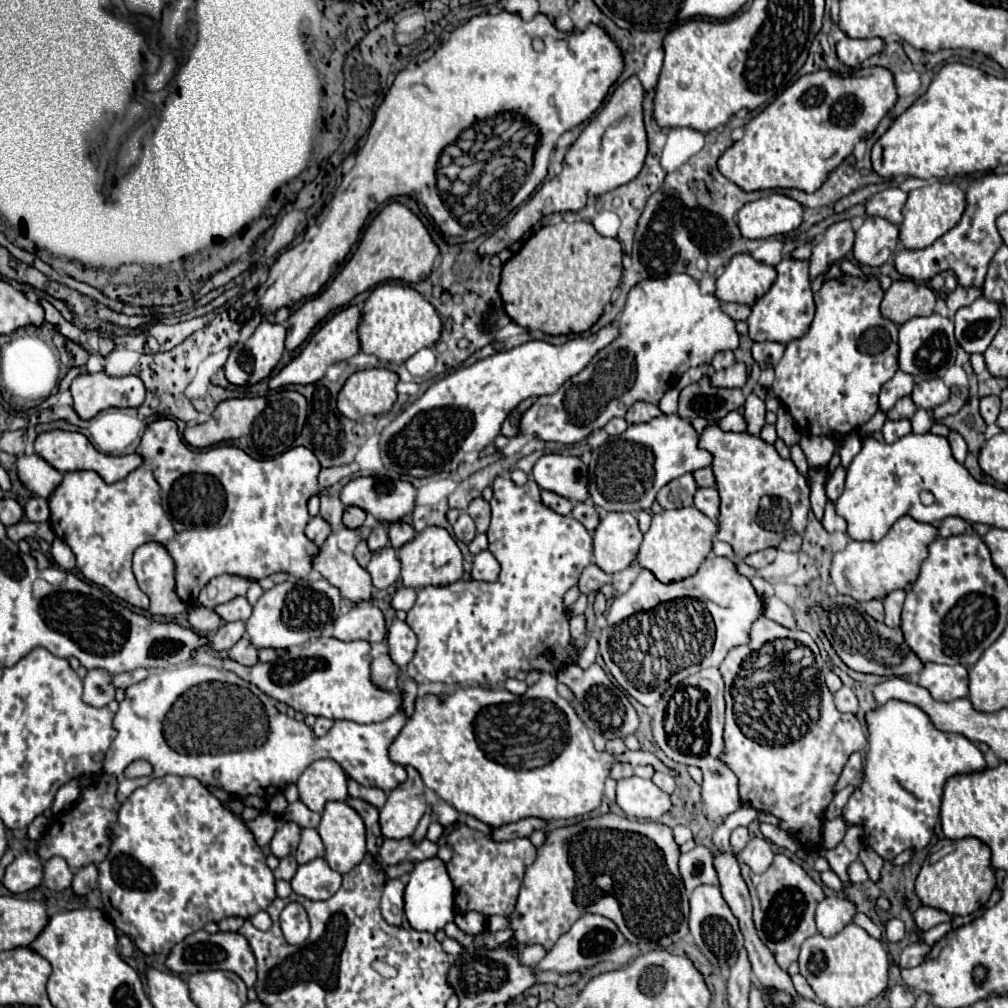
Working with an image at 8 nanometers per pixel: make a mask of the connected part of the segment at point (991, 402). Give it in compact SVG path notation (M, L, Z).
M997 396L981 398L981 416L983 416L985 424L993 424L999 416L999 410L1001 410L1001 400Z

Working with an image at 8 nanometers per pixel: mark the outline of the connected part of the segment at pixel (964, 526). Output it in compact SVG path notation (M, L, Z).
M945 518L939 524L939 536L957 536L957 534L967 534L971 532L971 526L963 518Z

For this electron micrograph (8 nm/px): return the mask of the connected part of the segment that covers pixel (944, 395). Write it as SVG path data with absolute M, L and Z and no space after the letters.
M941 378L919 382L911 392L911 400L915 402L915 406L923 410L933 410L935 406L947 402L947 398L949 398L949 388L943 384Z

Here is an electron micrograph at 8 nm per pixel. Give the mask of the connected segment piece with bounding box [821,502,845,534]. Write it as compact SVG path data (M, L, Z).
M827 502L827 508L825 508L825 516L823 516L823 528L833 534L833 532L845 532L845 520L841 516L835 514L835 508L831 502Z

